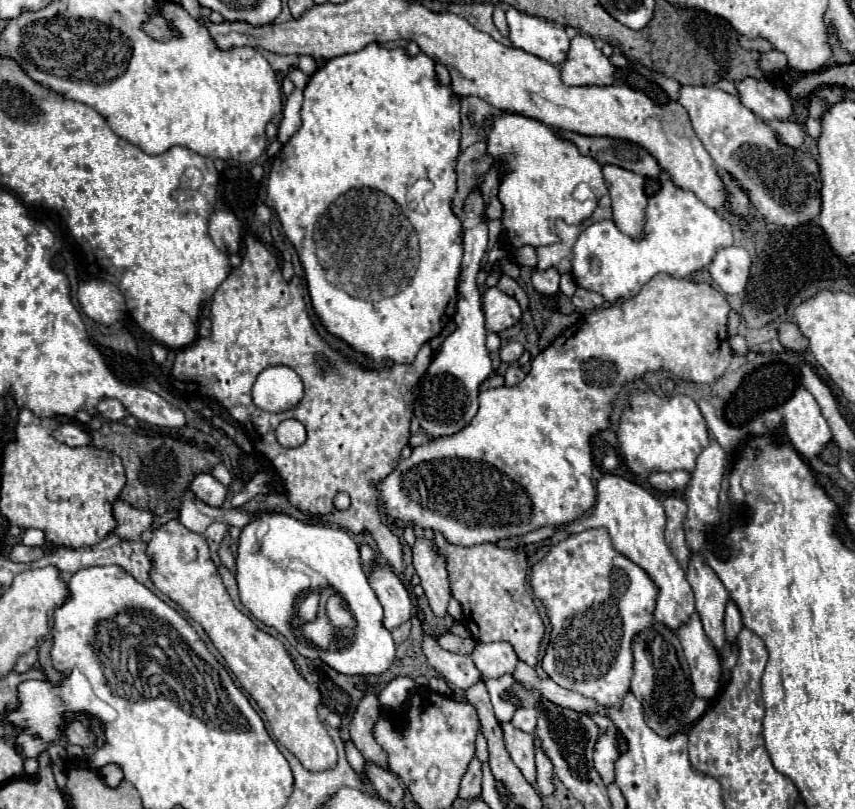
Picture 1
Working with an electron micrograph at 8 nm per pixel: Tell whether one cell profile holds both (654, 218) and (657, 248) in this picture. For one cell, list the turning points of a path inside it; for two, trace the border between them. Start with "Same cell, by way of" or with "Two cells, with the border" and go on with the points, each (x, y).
Same cell, by way of (660, 233)

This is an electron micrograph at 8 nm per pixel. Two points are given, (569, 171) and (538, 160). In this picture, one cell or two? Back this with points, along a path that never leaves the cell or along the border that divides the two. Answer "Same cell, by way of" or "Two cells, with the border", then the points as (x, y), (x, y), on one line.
Same cell, by way of (553, 167)

